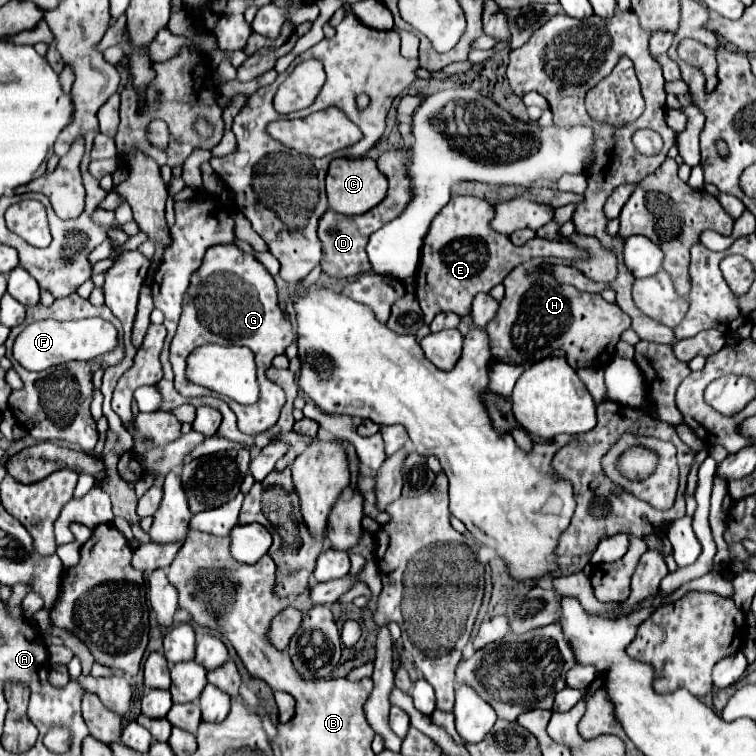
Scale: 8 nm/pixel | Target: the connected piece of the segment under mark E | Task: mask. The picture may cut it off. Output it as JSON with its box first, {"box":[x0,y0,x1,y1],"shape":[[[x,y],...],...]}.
{"box":[416,196,584,324],"shape":[[[452,196],[450,202],[442,208],[442,212],[432,220],[428,236],[424,238],[424,248],[420,256],[420,268],[418,268],[418,288],[416,288],[416,298],[420,302],[420,308],[424,312],[424,322],[430,324],[432,318],[440,312],[454,312],[458,316],[470,314],[472,308],[472,298],[478,292],[490,292],[496,284],[500,284],[506,274],[516,268],[518,264],[532,260],[532,258],[582,258],[584,252],[580,252],[576,246],[568,242],[550,242],[542,238],[534,238],[522,246],[514,246],[512,240],[500,232],[492,232],[492,216],[494,216],[494,206],[488,204],[482,198],[476,196]]]}

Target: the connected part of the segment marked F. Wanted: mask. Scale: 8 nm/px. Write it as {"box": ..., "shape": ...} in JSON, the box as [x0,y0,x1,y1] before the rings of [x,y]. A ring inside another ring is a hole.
{"box":[12,318,116,370],"shape":[[[86,318],[76,322],[42,320],[26,326],[14,340],[12,354],[26,370],[46,370],[70,360],[90,360],[116,346],[116,328],[102,318]]]}

